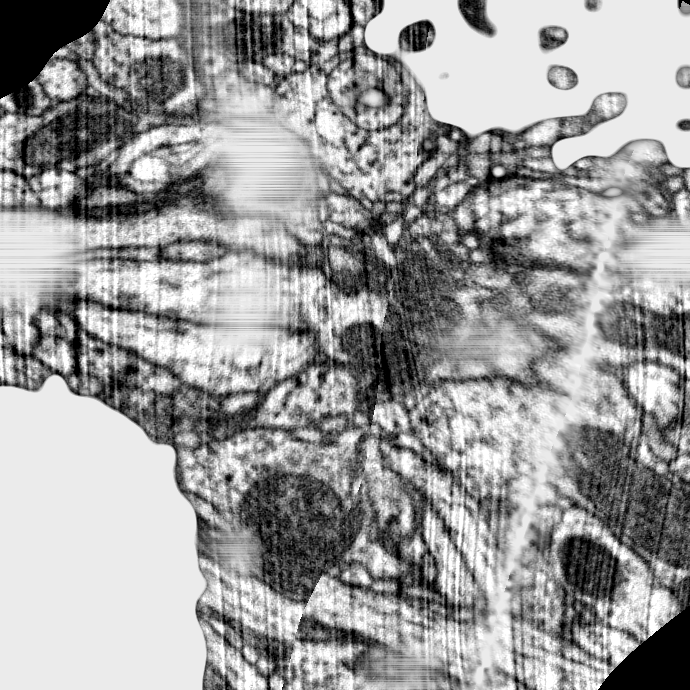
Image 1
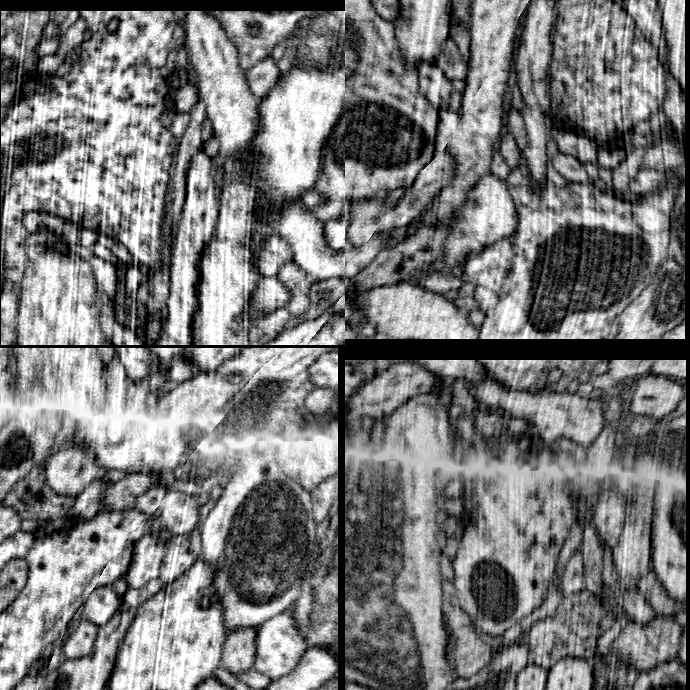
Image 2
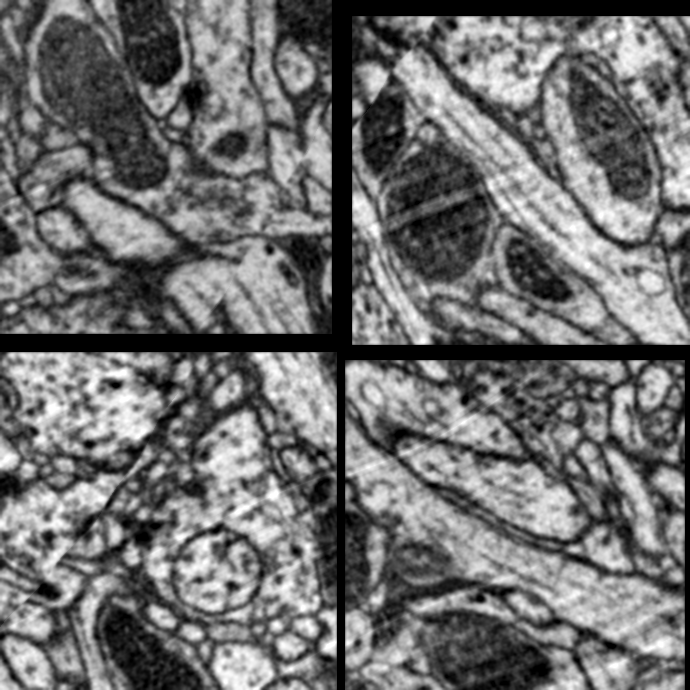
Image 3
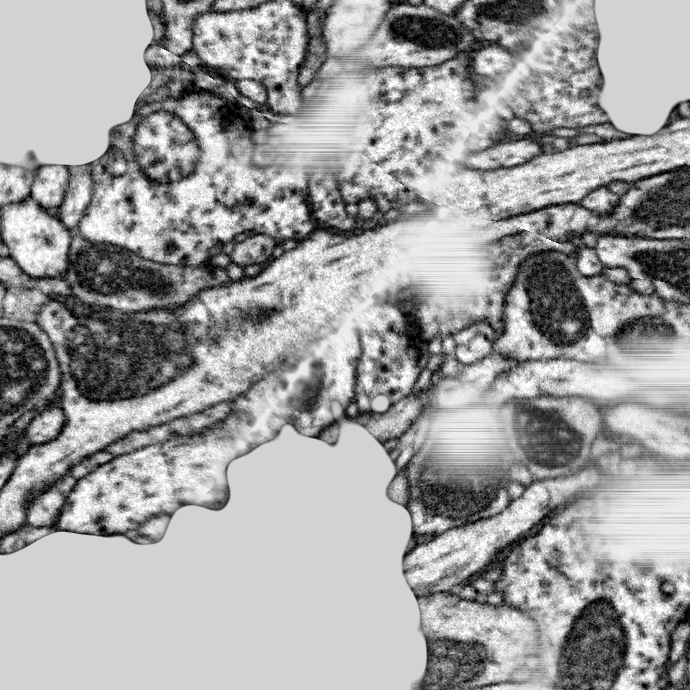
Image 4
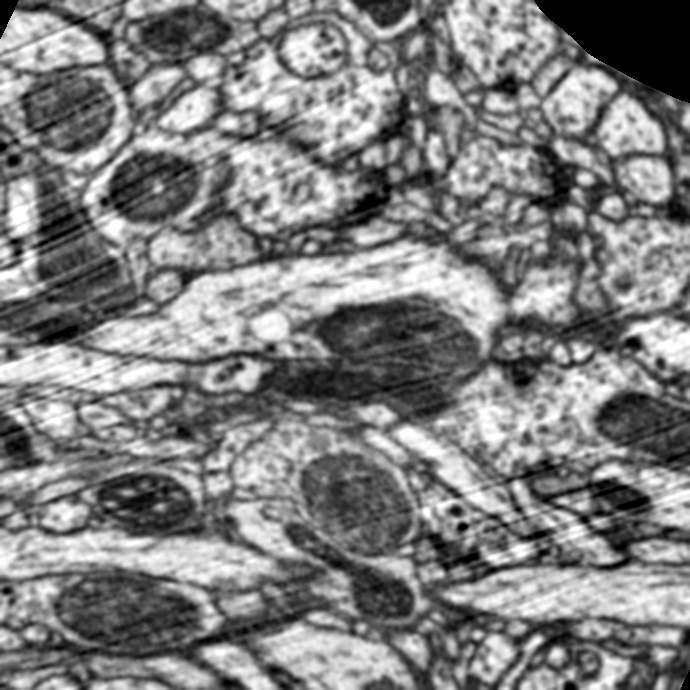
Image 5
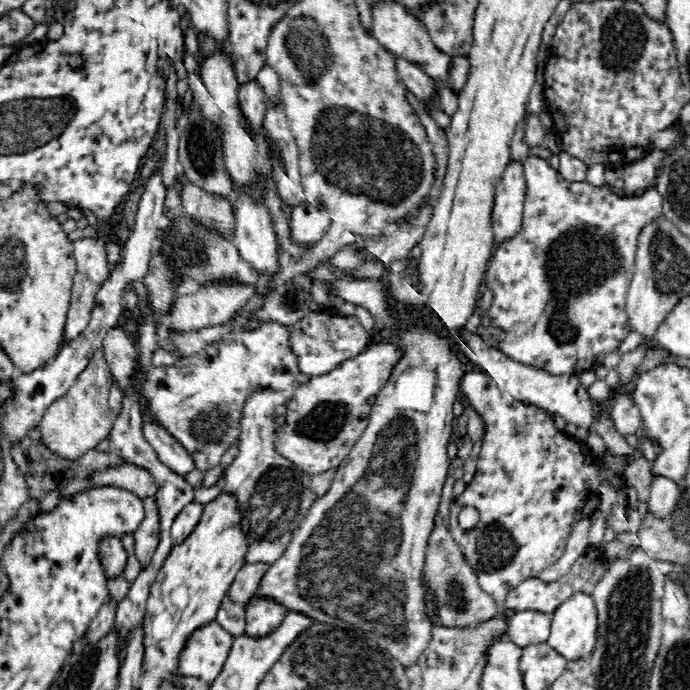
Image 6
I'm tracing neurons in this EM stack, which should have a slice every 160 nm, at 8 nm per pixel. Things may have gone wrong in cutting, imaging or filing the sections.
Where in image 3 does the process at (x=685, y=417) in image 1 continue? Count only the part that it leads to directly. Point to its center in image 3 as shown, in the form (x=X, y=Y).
(x=57, y=225)

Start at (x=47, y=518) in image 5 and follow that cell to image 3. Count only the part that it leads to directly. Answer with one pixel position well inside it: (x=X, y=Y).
(x=654, y=384)

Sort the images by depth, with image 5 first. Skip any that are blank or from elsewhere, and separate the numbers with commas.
5, 1, 3, 4, 6, 2

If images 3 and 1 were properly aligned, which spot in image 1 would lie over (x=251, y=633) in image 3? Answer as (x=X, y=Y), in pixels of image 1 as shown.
(x=314, y=46)

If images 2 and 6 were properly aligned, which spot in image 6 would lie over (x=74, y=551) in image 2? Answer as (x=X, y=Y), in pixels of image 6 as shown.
(x=79, y=542)

